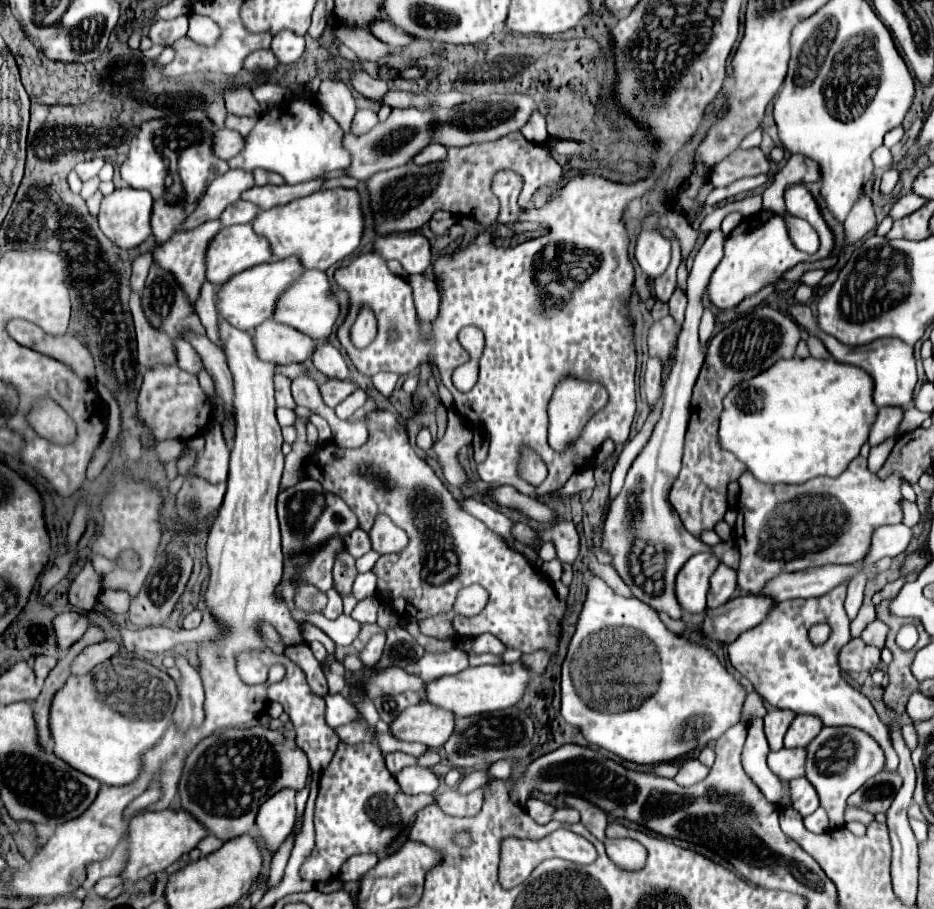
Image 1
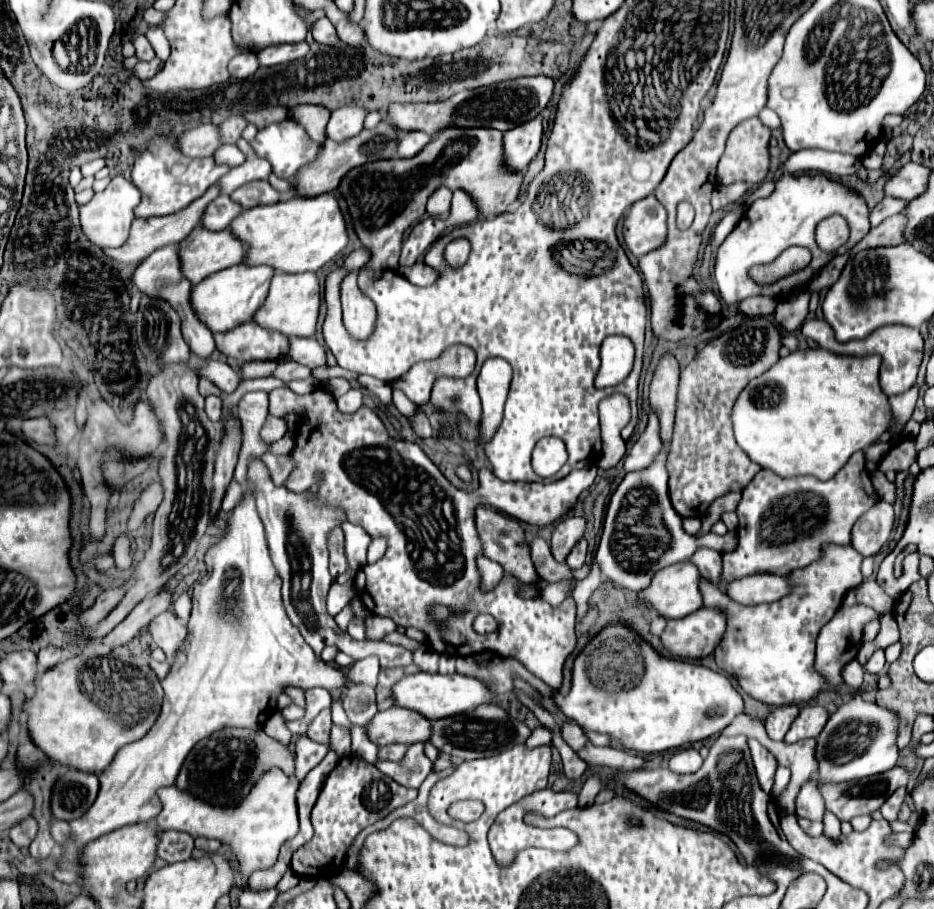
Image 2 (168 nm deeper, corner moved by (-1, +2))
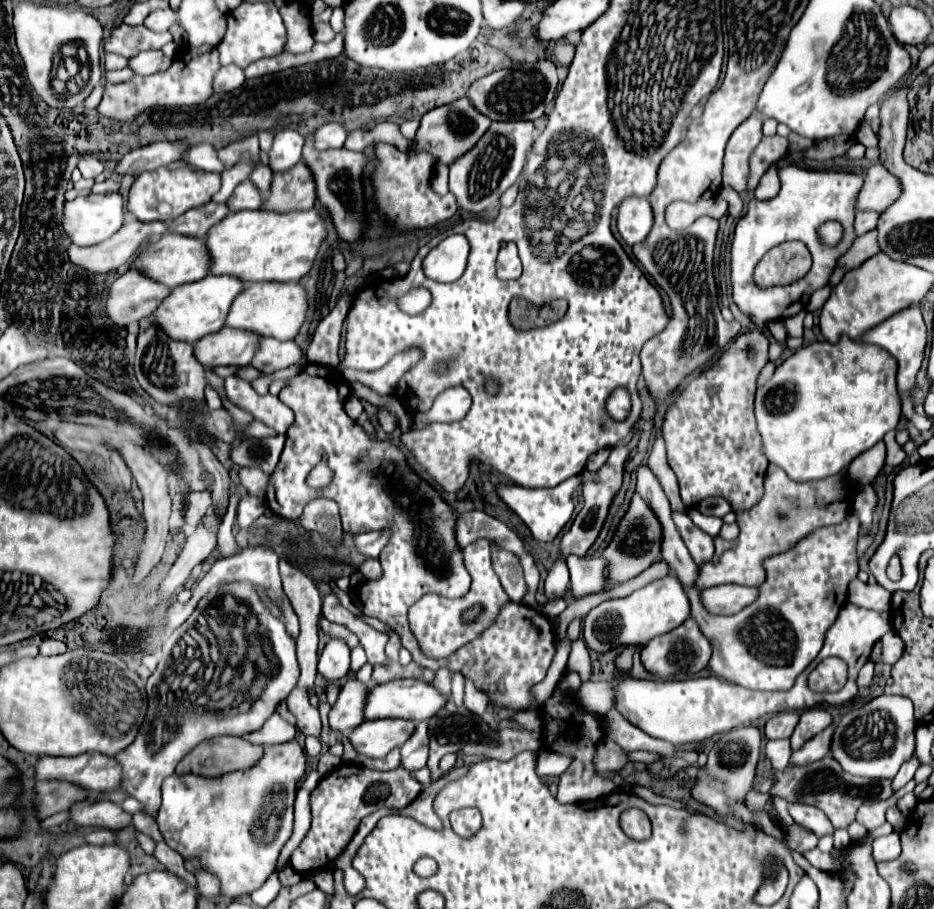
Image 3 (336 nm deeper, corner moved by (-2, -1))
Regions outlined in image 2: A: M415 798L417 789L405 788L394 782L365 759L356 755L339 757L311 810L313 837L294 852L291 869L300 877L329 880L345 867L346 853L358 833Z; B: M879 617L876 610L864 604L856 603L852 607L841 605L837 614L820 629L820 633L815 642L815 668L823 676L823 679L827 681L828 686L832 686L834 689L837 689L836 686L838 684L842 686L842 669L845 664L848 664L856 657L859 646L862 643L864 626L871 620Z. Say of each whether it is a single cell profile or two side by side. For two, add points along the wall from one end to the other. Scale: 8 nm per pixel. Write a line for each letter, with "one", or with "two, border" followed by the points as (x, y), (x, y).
A: one
B: one

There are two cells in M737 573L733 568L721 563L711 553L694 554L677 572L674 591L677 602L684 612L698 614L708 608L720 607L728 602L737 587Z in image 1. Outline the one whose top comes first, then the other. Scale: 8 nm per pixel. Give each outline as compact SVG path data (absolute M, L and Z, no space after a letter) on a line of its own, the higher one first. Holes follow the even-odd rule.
M711 553L694 554L677 572L674 591L684 612L698 614L707 609L709 579L721 562Z
M724 563L718 564L709 579L709 591L706 597L707 609L717 608L728 602L737 586L736 571Z

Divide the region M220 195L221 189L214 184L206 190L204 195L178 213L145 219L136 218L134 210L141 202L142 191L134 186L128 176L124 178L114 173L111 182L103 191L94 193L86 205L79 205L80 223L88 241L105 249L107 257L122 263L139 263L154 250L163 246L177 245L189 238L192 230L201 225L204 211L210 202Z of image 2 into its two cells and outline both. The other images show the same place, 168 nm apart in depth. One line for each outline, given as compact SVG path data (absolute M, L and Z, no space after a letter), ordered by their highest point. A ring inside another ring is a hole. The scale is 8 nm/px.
M112 174L112 180L103 191L94 193L86 205L79 205L80 223L88 241L103 249L118 248L130 237L130 230L136 215L134 210L141 202L142 191L138 190L131 179Z
M214 184L206 190L204 195L191 202L189 206L186 206L186 208L180 210L178 213L169 214L169 216L134 219L130 230L130 237L127 238L127 241L118 248L106 248L105 254L107 254L107 257L114 259L114 261L139 263L142 262L143 258L148 257L151 252L158 250L158 248L182 243L182 240L189 238L189 235L192 233L192 230L196 229L196 226L201 225L204 211L206 211L210 202L220 195L221 189L219 189L217 184Z

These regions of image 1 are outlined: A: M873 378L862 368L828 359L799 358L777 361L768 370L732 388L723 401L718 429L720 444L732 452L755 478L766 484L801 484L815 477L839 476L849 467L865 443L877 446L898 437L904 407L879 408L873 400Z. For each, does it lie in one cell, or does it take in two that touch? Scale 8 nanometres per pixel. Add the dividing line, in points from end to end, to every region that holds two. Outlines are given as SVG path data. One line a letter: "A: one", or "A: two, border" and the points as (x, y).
A: two, border (880, 408), (870, 427), (868, 441)

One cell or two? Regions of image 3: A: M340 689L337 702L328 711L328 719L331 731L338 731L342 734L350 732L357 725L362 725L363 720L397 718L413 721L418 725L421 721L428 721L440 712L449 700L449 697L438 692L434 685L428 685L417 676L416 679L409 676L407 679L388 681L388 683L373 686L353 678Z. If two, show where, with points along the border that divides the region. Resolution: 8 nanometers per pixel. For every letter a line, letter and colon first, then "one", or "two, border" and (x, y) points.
A: two, border (370, 686), (366, 692), (367, 697), (363, 708), (364, 719)

